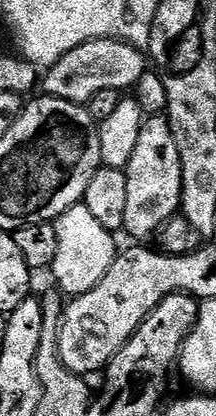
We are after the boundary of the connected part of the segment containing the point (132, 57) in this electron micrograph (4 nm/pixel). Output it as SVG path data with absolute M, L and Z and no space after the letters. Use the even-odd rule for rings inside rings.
M94 39L85 45L77 45L77 49L69 49L61 61L46 68L41 87L48 95L80 105L90 104L91 99L102 91L127 93L149 69L149 63L143 60L143 55L140 48L122 39Z

